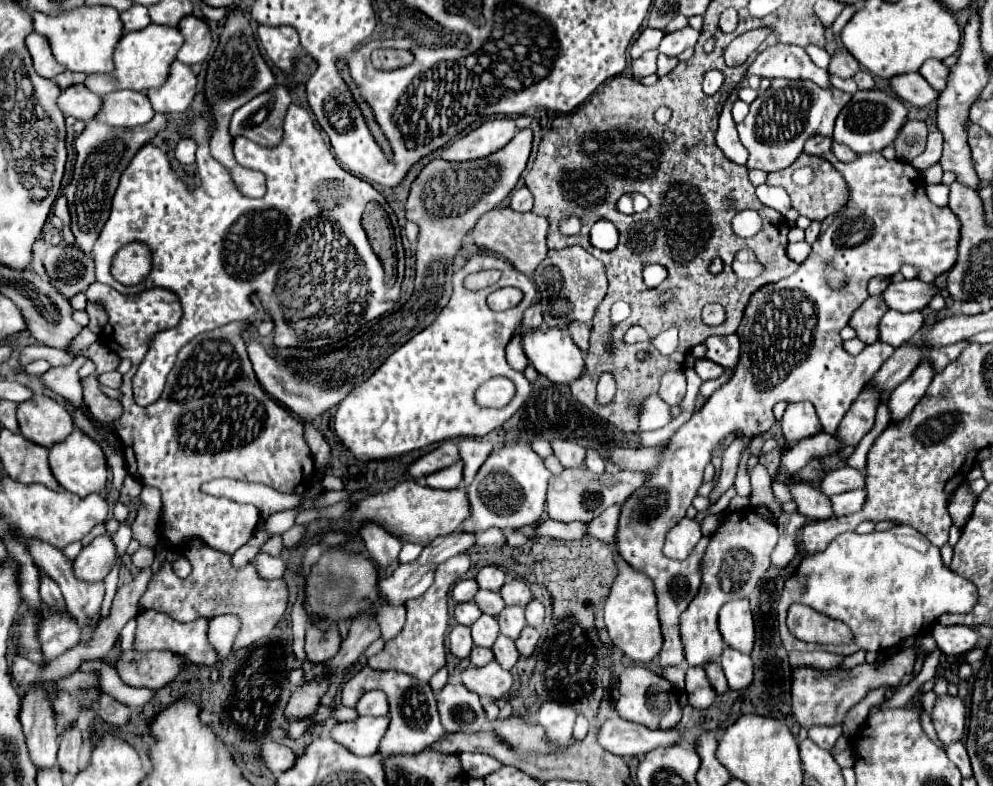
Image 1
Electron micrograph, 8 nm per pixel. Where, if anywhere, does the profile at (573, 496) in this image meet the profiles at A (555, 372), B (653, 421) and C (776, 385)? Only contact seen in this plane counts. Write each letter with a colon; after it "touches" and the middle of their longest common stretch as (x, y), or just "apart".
A: apart
B: apart
C: touches (638, 488)

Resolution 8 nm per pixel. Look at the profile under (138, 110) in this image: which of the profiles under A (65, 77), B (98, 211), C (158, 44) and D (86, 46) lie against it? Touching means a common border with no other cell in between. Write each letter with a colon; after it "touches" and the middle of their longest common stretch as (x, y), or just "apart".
A: apart
B: touches (124, 128)
C: touches (123, 89)
D: apart

